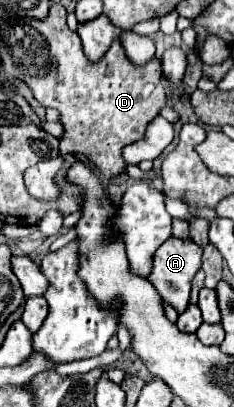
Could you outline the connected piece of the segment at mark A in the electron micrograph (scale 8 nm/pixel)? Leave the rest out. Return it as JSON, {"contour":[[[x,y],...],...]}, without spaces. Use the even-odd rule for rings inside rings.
{"contour":[[[169,238],[153,258],[153,272],[149,276],[149,282],[155,286],[159,296],[169,302],[179,314],[185,312],[189,306],[189,292],[191,292],[191,280],[201,268],[201,254],[203,248],[197,246],[193,240],[181,240],[181,238]]]}

